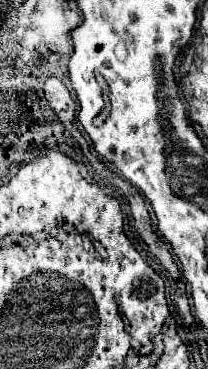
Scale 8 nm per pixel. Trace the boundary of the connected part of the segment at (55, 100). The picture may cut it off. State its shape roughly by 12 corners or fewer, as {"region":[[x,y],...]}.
{"region":[[60,79],[44,83],[44,95],[58,119],[72,129],[76,103]]}

